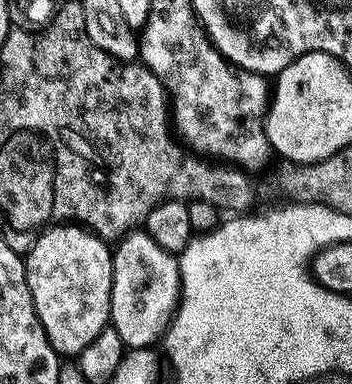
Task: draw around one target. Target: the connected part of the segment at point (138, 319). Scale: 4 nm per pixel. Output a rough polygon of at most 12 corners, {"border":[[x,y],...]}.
{"border":[[146,230],[118,240],[110,326],[124,348],[162,340],[179,260]]}

